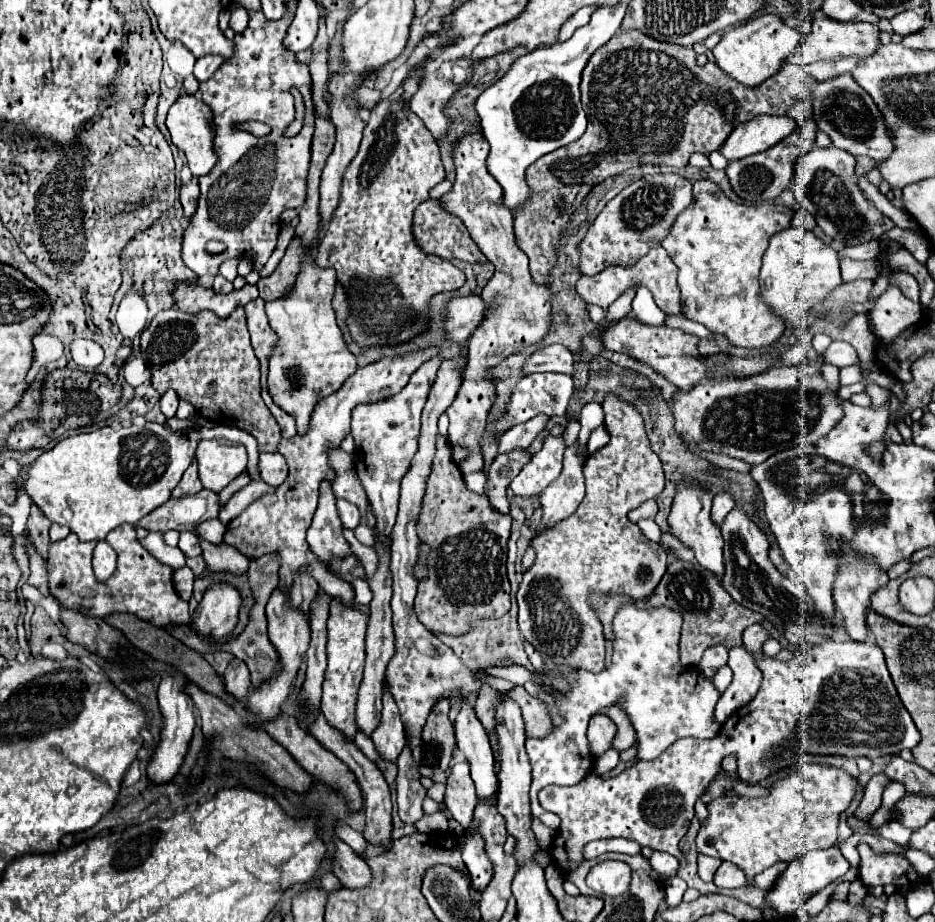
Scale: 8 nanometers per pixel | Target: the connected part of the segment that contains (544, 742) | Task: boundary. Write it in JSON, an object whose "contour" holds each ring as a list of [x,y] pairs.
{"contour":[[[633,605],[619,609],[613,621],[613,659],[611,665],[601,673],[575,671],[569,675],[571,691],[565,699],[557,699],[563,725],[545,739],[527,739],[529,757],[545,757],[545,761],[531,761],[533,781],[531,781],[531,813],[541,823],[557,829],[557,815],[545,811],[539,805],[537,793],[551,783],[575,785],[591,771],[591,751],[587,743],[587,723],[591,715],[599,713],[603,707],[617,705],[619,697],[625,697],[623,709],[627,711],[639,741],[637,757],[651,761],[659,757],[673,741],[681,737],[713,739],[721,731],[721,723],[715,719],[715,705],[719,701],[719,691],[707,681],[697,667],[679,665],[679,631],[681,615],[671,609],[651,609],[643,611]]]}

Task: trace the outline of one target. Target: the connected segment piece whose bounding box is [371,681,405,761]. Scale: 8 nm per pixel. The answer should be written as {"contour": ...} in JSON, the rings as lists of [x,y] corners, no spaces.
{"contour":[[[383,681],[383,709],[381,709],[381,721],[377,729],[371,733],[371,739],[375,747],[379,749],[381,757],[385,761],[395,761],[405,745],[405,731],[403,721],[397,709],[397,703],[393,701],[387,683]]]}

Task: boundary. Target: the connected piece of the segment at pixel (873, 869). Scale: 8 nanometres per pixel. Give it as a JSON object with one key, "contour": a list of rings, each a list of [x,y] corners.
{"contour":[[[859,843],[857,851],[861,855],[861,867],[859,867],[859,879],[865,887],[877,887],[877,885],[897,885],[899,887],[911,887],[915,885],[917,877],[909,861],[901,855],[877,855],[871,851],[867,843]]]}

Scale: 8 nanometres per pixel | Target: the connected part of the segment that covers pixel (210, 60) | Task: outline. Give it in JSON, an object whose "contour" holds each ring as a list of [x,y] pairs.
{"contour":[[[205,55],[205,57],[197,59],[193,75],[197,77],[199,83],[203,83],[203,81],[207,81],[207,79],[219,69],[219,65],[221,65],[223,61],[225,61],[225,59],[221,59],[219,55]]]}

